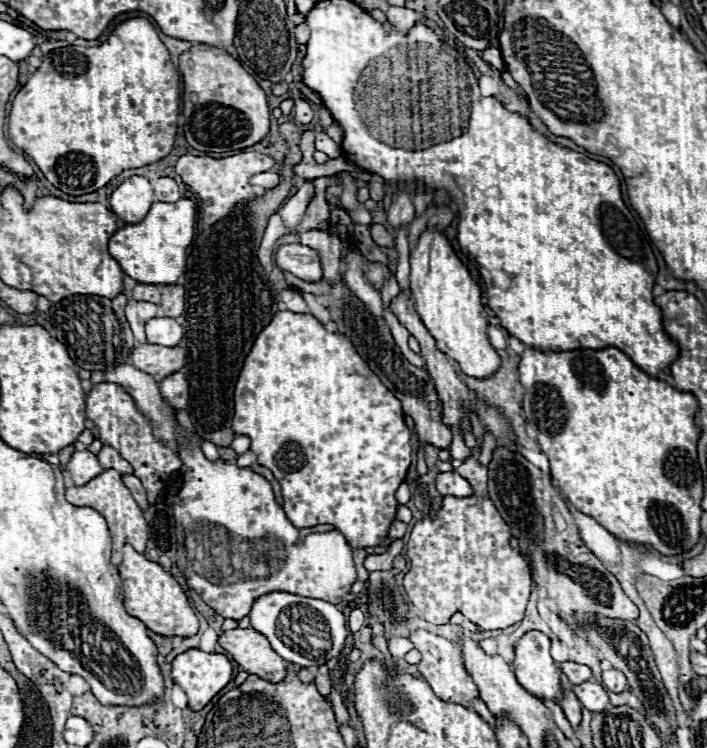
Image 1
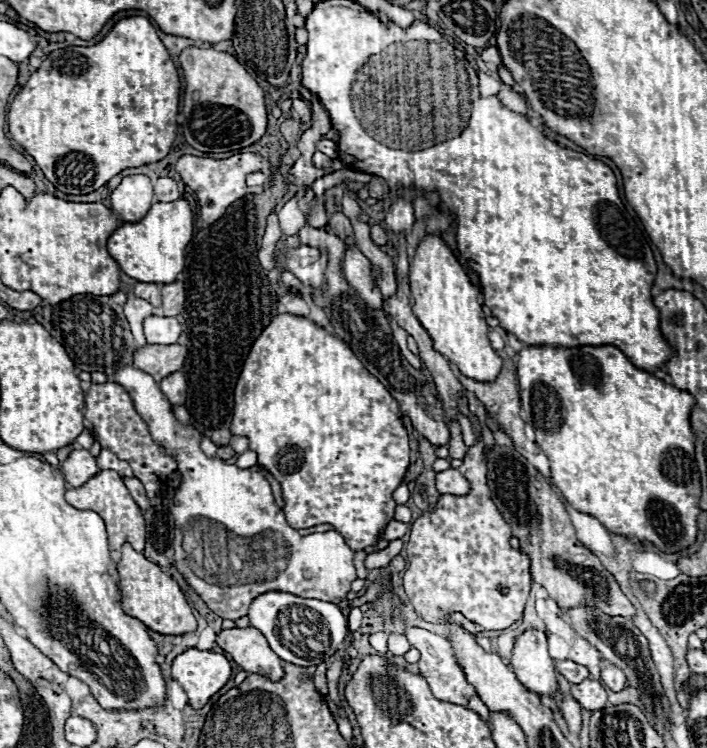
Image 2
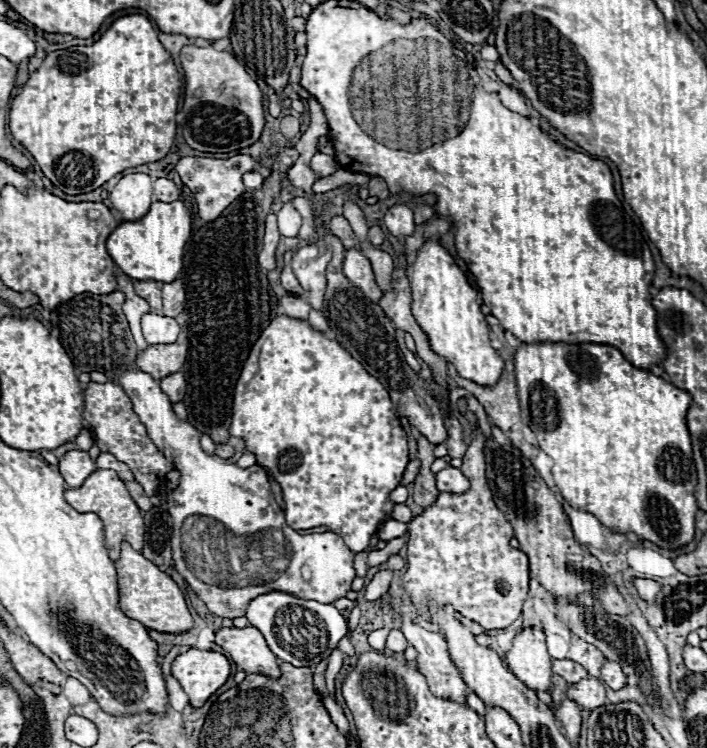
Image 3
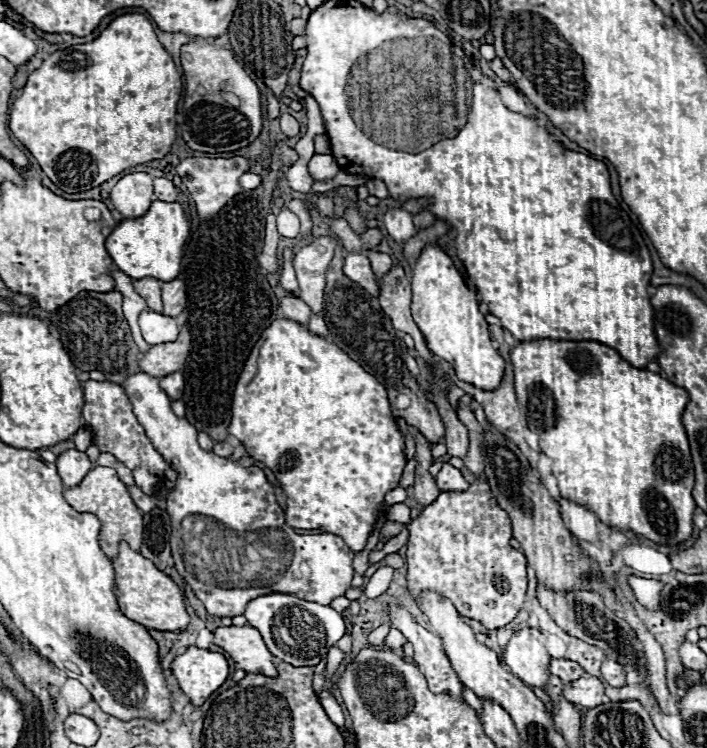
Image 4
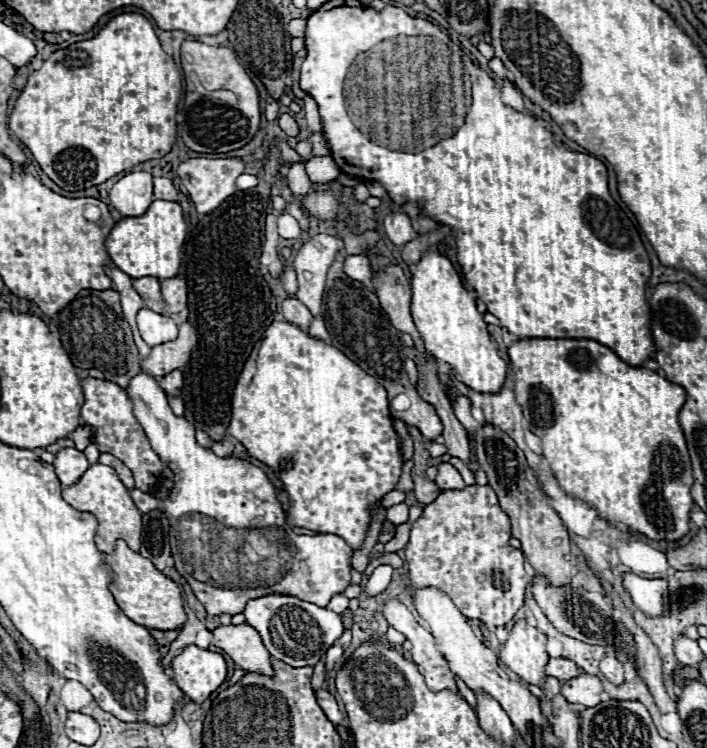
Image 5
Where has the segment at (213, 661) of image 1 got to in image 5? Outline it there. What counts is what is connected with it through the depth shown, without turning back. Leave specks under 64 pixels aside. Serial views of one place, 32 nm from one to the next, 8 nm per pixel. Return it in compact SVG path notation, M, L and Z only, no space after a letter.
M190 644L172 660L172 672L180 690L194 704L202 704L226 680L228 668L222 654Z

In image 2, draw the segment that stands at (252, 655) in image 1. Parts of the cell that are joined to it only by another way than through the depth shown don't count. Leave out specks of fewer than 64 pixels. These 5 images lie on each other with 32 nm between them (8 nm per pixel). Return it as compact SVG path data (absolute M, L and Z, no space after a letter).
M230 628L222 630L216 638L220 648L232 654L240 670L258 672L268 680L282 678L282 660L270 650L266 638L256 628Z

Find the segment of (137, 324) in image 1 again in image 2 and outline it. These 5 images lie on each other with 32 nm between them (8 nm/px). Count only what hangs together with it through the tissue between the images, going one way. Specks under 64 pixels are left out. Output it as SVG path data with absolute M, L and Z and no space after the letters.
M132 292L128 294L128 302L124 304L124 314L132 326L132 334L138 342L138 346L144 346L146 344L146 338L144 338L144 330L142 330L142 324L146 320L146 316L152 316L156 312L156 308L146 302L146 300L140 300L136 298Z

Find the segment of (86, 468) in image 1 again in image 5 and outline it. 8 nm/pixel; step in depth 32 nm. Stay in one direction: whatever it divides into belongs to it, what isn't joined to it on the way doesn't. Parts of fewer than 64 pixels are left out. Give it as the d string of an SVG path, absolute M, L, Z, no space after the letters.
M64 448L56 454L54 468L56 468L56 474L58 474L62 486L66 488L70 484L76 484L82 478L82 472L86 472L86 468L90 468L90 462L86 460L84 452L80 452L76 448Z

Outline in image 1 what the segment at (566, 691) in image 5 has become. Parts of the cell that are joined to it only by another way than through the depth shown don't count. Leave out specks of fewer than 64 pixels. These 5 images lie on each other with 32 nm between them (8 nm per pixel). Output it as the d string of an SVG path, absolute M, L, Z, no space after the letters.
M588 680L584 684L574 686L574 692L576 692L578 700L582 702L582 706L586 710L590 710L590 712L604 712L608 708L608 704L610 704L604 686L594 682L594 680Z

